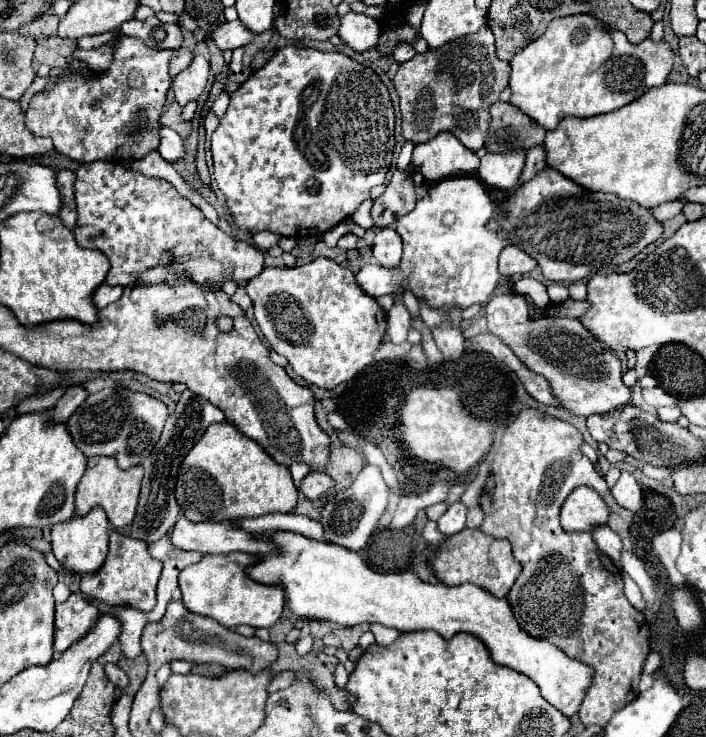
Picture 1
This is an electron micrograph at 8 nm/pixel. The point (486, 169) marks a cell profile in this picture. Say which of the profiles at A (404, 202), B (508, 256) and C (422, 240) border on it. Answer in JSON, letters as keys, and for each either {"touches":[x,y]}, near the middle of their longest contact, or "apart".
{"A":"apart","B":"apart","C":{"touches":[482,182]}}

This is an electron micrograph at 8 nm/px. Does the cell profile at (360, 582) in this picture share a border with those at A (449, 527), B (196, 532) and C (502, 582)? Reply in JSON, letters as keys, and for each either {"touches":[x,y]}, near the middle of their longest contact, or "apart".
{"A":"apart","B":{"touches":[265,538]},"C":{"touches":[474,585]}}

